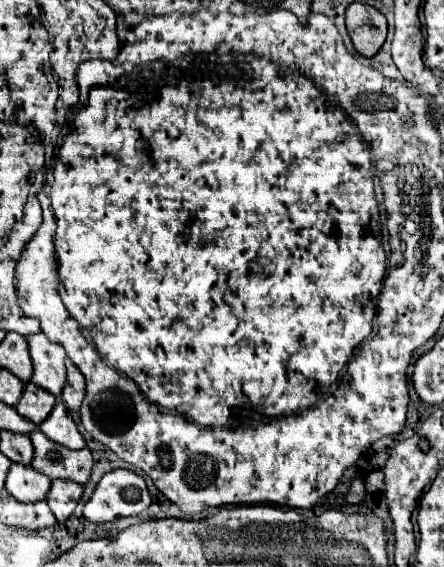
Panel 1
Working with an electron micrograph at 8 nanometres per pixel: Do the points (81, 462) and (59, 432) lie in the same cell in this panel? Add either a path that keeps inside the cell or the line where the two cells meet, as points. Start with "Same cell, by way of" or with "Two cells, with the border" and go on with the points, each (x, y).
Two cells, with the border (38, 428), (51, 441), (63, 445), (67, 449), (81, 450), (86, 446)

